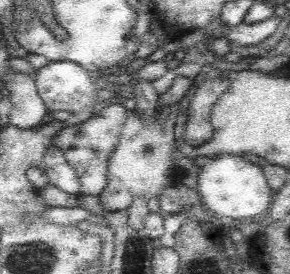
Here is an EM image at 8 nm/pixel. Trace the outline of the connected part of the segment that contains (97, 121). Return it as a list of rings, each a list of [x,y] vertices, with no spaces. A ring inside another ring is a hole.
[[[111,104],[102,111],[95,111],[92,117],[89,117],[84,123],[78,125],[66,125],[55,135],[52,140],[52,146],[63,151],[66,161],[76,171],[80,182],[80,195],[98,196],[107,186],[108,164],[111,153],[119,145],[123,125],[127,110],[120,105]]]

